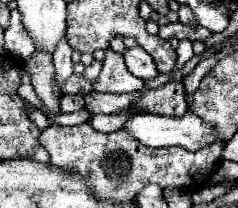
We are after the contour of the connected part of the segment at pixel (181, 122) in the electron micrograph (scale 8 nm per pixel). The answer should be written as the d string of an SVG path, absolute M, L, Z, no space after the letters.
M186 112L182 118L154 116L154 114L132 114L122 126L134 140L144 146L164 148L164 146L182 146L186 150L200 150L216 142L216 134L210 124L202 122L192 112Z

